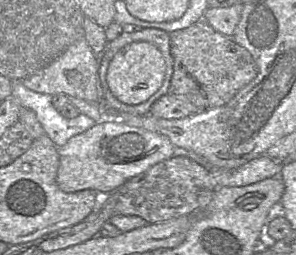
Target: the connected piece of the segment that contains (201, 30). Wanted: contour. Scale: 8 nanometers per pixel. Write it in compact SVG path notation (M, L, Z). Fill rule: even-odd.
M204 19L170 34L173 75L168 94L187 99L199 110L227 104L243 87L255 79L257 64L250 52L213 29Z

